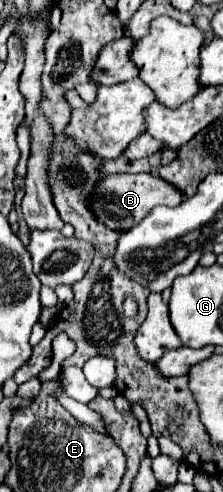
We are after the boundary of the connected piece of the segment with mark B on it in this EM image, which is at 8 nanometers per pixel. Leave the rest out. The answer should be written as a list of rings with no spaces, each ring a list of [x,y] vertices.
[[[116,173],[102,177],[98,181],[98,187],[90,197],[90,209],[94,211],[94,217],[106,227],[114,231],[128,231],[134,225],[138,225],[156,205],[176,207],[182,201],[182,197],[184,195],[174,185],[162,183],[162,179],[156,173],[136,173],[136,175]]]

